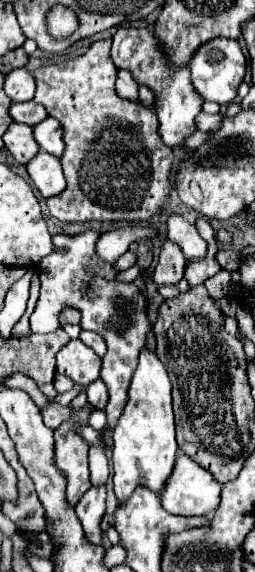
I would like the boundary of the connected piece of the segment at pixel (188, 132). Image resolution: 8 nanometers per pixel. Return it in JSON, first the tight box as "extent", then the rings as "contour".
{"extent":[111,29,203,149],"contour":[[[119,29],[113,37],[111,57],[117,69],[127,69],[133,73],[137,83],[147,85],[155,93],[155,111],[159,115],[159,135],[161,141],[175,149],[183,147],[185,139],[195,133],[195,117],[201,113],[203,97],[193,89],[191,73],[187,67],[175,69],[169,59],[161,53],[159,43],[149,29]]]}

